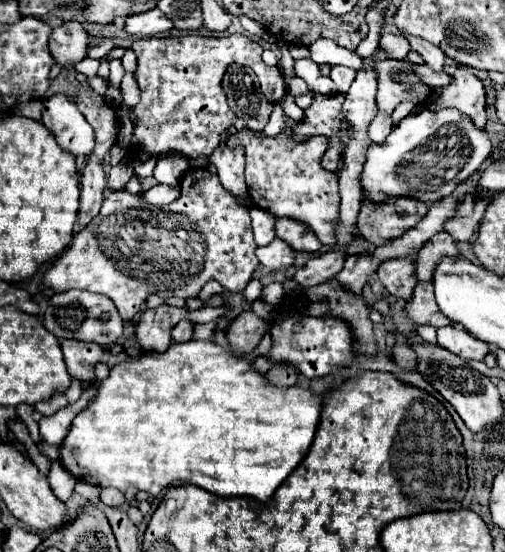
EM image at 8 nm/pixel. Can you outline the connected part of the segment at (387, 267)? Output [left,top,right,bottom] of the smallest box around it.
[377,255,417,299]

